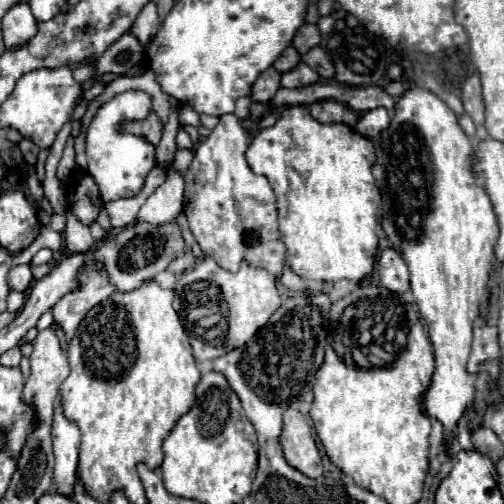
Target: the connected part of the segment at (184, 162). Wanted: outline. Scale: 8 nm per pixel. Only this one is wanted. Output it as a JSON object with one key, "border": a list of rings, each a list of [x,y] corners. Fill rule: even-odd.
{"border":[[[178,150],[176,154],[174,154],[174,160],[172,160],[172,164],[170,164],[170,170],[180,170],[180,172],[184,172],[188,166],[190,166],[190,162],[192,162],[192,152],[190,150]]]}

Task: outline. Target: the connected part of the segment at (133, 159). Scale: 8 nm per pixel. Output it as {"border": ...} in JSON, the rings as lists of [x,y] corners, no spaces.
{"border":[[[142,90],[122,92],[96,110],[86,132],[86,158],[88,158],[88,174],[94,178],[104,202],[138,194],[140,188],[144,186],[146,174],[154,168],[154,146],[140,136],[122,132],[124,122],[144,120],[148,118],[150,112],[152,112],[152,98]]]}

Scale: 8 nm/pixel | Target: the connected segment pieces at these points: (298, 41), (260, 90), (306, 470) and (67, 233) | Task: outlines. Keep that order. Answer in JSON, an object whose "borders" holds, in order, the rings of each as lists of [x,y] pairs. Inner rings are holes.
{"borders":[[[[304,24],[304,26],[300,26],[300,30],[296,32],[296,38],[294,38],[292,46],[294,46],[300,54],[306,54],[310,48],[318,46],[320,40],[322,40],[322,36],[320,36],[318,26],[316,26],[316,24]]],[[[274,68],[264,70],[264,74],[260,74],[260,78],[252,84],[252,94],[250,98],[254,102],[268,102],[276,90],[280,88],[280,74]]],[[[288,408],[284,414],[280,444],[284,450],[284,458],[288,460],[290,466],[294,466],[308,478],[322,476],[322,460],[316,442],[312,438],[312,430],[306,418],[294,408]]],[[[66,214],[66,230],[64,230],[64,240],[68,250],[72,252],[88,252],[88,248],[94,246],[94,238],[90,236],[90,230],[74,216]]]]}

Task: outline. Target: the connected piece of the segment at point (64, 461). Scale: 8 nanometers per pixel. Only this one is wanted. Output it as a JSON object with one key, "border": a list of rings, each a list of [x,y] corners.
{"border":[[[62,406],[54,410],[54,426],[52,426],[52,442],[54,442],[54,482],[60,494],[72,496],[76,468],[78,468],[78,446],[80,446],[80,430],[68,420],[62,412]]]}

